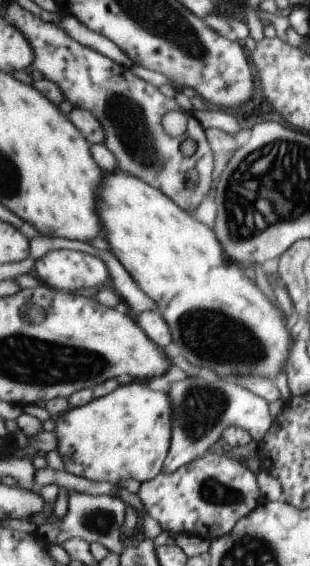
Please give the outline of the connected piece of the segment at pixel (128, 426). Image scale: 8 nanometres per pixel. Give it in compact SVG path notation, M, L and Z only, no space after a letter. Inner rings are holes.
M123 381L120 386L101 397L92 399L87 405L69 408L56 417L56 451L63 458L65 468L73 476L80 476L97 482L119 484L129 479L136 479L143 484L156 478L164 470L165 455L171 439L171 421L174 421L172 399L163 391L153 390L140 381Z

